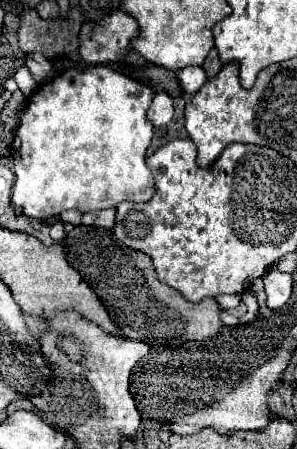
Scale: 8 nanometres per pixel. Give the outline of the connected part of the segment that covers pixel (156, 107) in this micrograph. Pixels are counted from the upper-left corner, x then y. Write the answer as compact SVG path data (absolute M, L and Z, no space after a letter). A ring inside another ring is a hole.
M165 92L155 94L155 98L147 110L147 118L155 128L165 126L173 118L173 100Z

